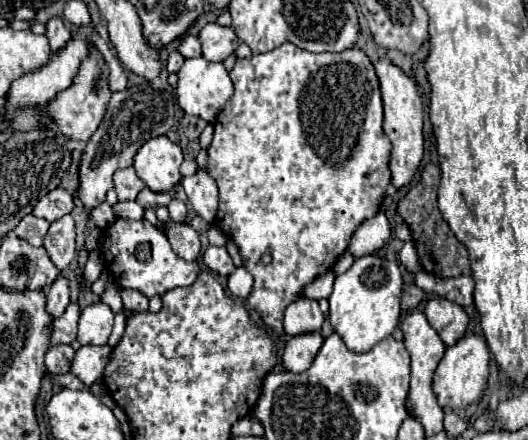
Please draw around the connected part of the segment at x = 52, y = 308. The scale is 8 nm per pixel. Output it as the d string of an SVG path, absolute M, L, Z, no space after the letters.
M58 278L50 288L44 290L46 294L46 310L48 314L52 314L52 318L60 318L70 302L70 290L68 290L68 280L66 278Z

